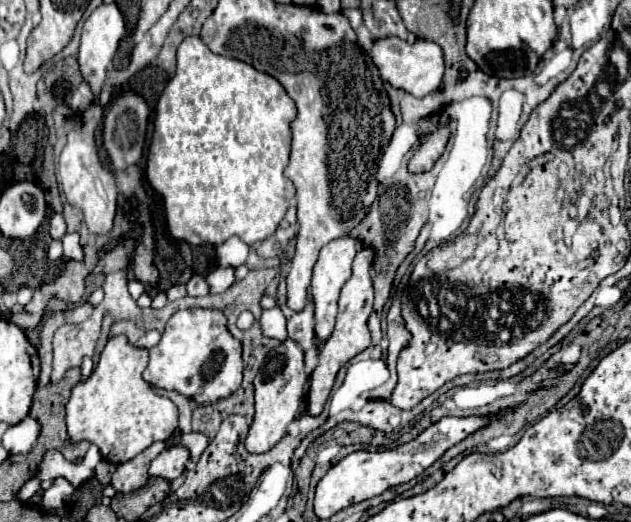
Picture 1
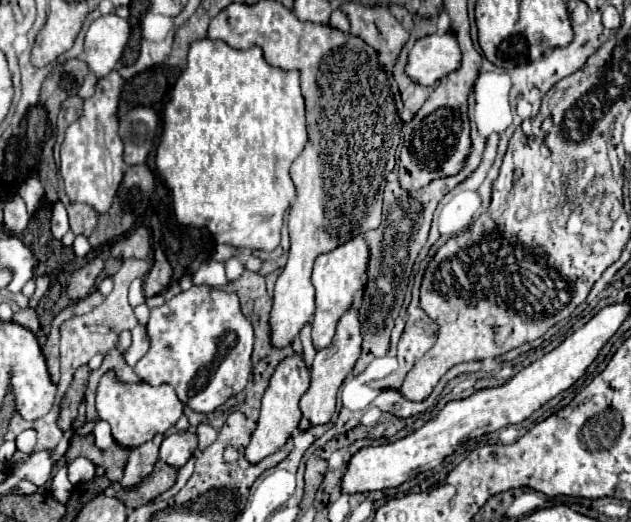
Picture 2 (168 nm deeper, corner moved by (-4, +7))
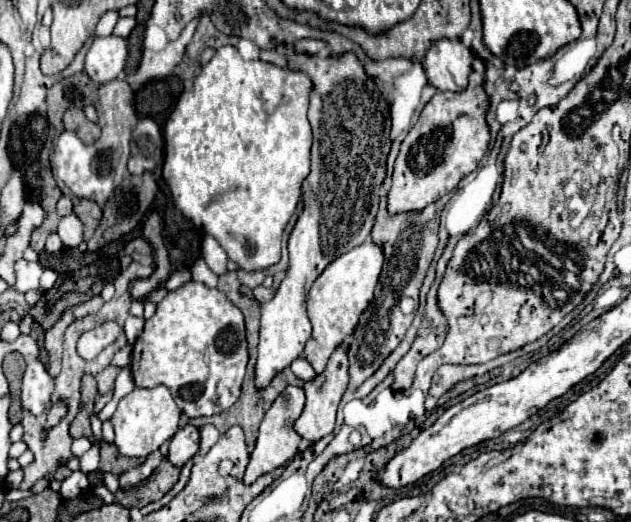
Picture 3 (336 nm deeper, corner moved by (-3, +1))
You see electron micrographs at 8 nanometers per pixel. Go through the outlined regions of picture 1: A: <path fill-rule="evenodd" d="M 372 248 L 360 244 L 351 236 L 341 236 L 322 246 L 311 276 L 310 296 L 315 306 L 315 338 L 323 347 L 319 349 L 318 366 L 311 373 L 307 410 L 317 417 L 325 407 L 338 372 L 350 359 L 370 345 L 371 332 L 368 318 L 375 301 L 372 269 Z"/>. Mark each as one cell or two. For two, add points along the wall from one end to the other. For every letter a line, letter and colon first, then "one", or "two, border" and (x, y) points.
A: two, border (360, 244), (352, 260), (350, 275), (339, 292), (338, 308), (333, 329), (324, 343)

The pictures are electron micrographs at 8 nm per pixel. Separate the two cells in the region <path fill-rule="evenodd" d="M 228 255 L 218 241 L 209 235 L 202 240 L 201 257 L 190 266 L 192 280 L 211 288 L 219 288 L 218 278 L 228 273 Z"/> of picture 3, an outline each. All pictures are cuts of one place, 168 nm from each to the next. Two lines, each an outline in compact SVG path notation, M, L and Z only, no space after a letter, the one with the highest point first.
M205 235L202 240L201 258L218 277L228 273L227 264L230 259L218 241L209 235Z
M200 257L189 267L192 274L192 280L211 288L219 288L218 276L212 269L209 269L207 263Z

